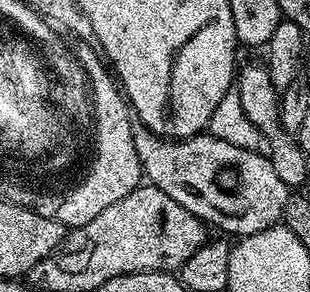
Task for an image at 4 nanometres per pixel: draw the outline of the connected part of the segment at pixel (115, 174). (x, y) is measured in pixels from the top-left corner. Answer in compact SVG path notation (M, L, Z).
M78 43L75 53L90 82L90 90L96 101L98 156L96 168L93 169L93 175L90 175L88 183L64 199L61 212L56 212L56 220L67 230L87 225L107 206L112 206L115 202L125 198L127 194L131 194L143 180L139 157L135 152L132 137L132 126L135 120L131 115L129 102L121 91L114 73L107 67L106 61L102 59L94 45Z

